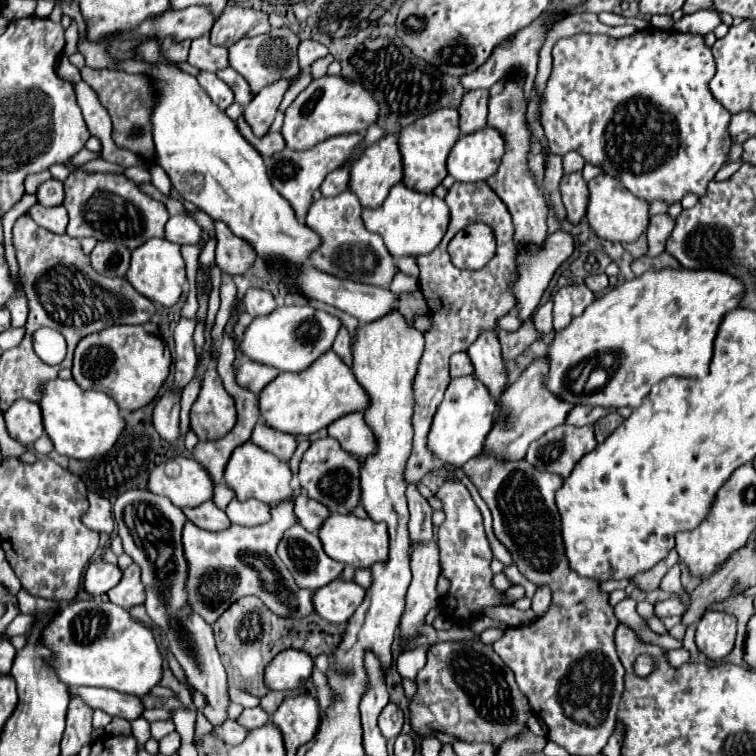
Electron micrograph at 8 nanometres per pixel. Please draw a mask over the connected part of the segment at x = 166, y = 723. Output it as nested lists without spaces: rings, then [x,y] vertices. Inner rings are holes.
[[[167,718],[167,720],[157,720],[157,722],[151,724],[151,736],[153,736],[155,740],[161,740],[165,734],[169,734],[169,732],[173,732],[173,730],[175,730],[175,726],[171,724],[171,718]]]

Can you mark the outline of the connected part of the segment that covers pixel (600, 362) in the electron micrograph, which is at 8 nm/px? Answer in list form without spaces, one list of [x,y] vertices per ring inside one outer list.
[[[651,270],[641,278],[633,278],[607,290],[601,298],[595,298],[581,316],[571,324],[555,332],[549,348],[547,362],[549,372],[545,386],[559,400],[573,406],[601,406],[601,408],[637,408],[649,394],[651,386],[669,376],[701,378],[707,374],[713,340],[717,336],[723,316],[739,306],[743,298],[743,286],[733,276],[719,270]]]

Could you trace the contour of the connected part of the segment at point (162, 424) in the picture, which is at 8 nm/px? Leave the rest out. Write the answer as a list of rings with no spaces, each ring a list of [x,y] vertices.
[[[169,386],[163,398],[157,402],[153,410],[153,424],[159,436],[167,444],[175,444],[181,438],[179,434],[179,396],[173,394],[173,386]]]

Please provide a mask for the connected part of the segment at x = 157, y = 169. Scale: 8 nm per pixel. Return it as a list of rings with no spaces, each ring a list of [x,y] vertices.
[[[159,165],[150,167],[151,183],[165,196],[170,196],[171,182],[166,172]]]

